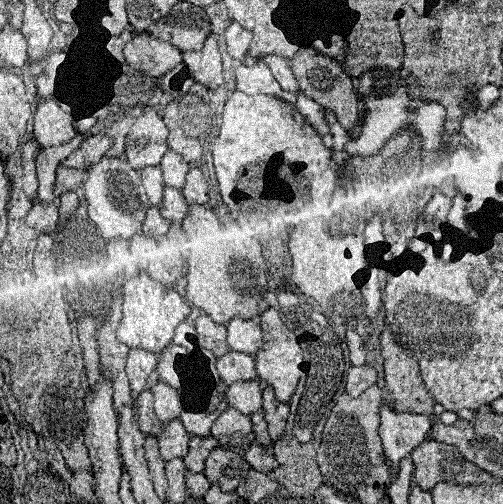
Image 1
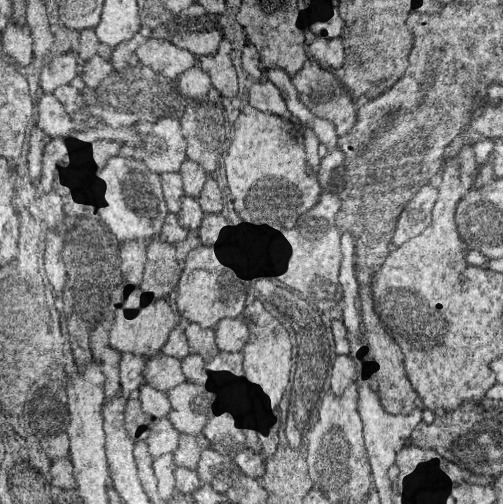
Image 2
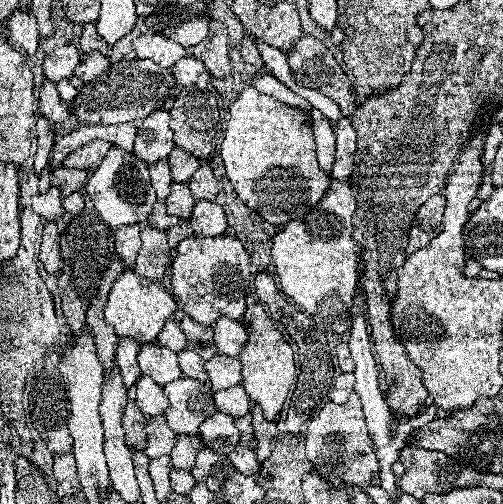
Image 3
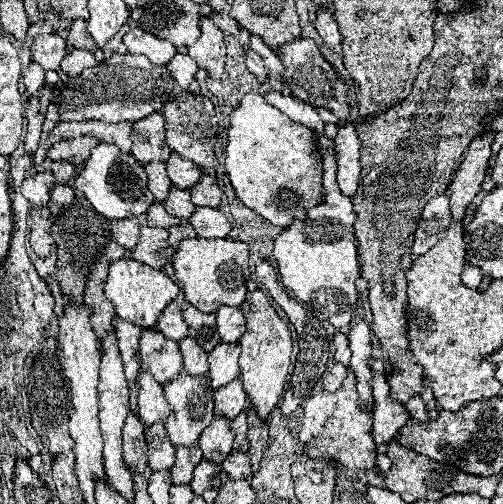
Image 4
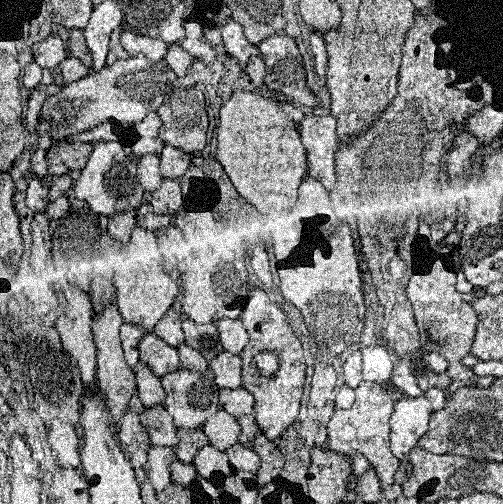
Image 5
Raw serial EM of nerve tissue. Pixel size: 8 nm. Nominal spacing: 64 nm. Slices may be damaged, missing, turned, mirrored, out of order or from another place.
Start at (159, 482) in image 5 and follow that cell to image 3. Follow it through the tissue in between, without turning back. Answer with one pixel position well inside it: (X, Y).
(159, 469)

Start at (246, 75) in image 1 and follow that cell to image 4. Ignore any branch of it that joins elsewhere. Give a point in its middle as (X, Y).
(291, 108)

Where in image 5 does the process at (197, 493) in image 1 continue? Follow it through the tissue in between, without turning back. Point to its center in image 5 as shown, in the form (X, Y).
(182, 473)

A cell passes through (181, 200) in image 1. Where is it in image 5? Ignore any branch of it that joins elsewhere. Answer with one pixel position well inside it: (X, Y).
(166, 201)

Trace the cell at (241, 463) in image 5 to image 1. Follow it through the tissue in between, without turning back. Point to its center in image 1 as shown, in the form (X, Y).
(258, 457)

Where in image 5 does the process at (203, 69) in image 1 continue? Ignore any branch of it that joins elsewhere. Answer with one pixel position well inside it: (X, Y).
(196, 44)

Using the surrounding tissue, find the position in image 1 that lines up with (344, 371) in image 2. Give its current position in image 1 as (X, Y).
(358, 380)

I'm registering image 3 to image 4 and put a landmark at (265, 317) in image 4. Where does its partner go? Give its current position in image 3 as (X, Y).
(265, 333)

